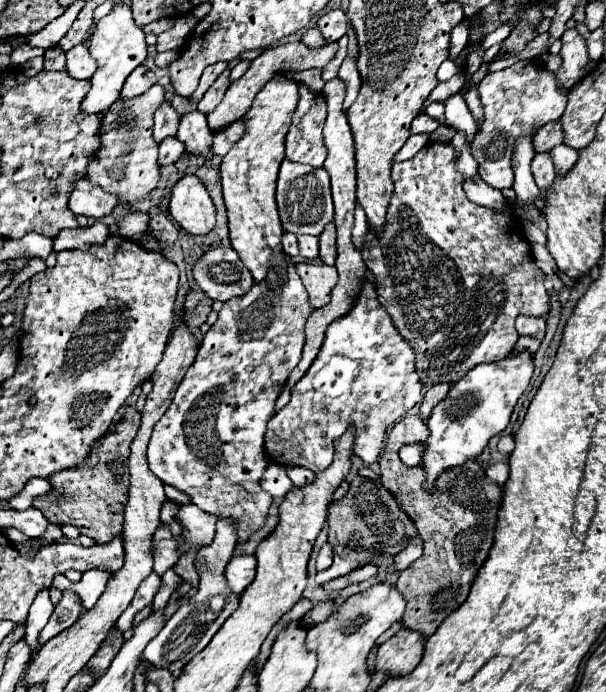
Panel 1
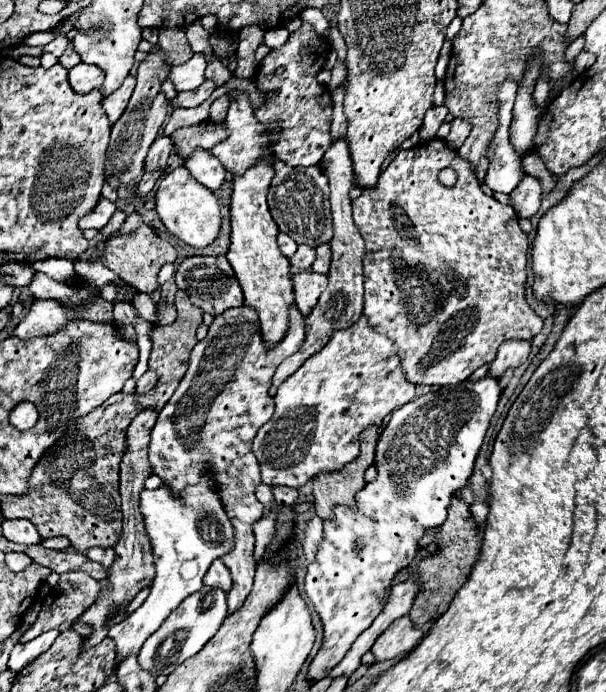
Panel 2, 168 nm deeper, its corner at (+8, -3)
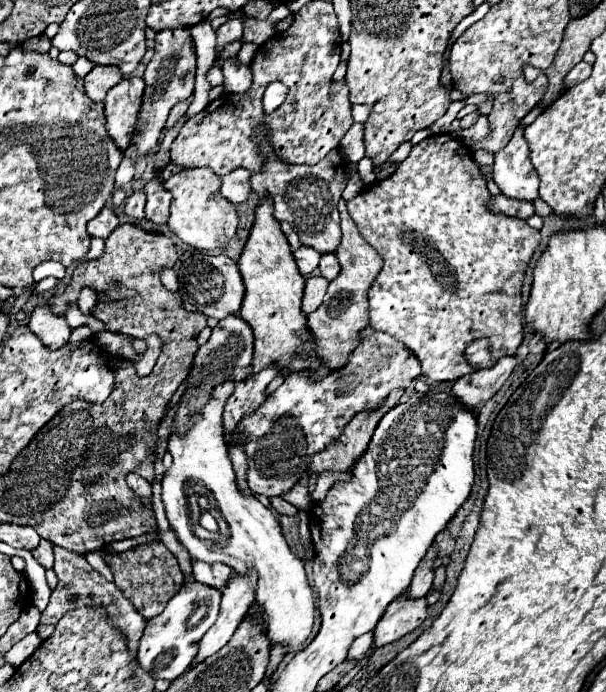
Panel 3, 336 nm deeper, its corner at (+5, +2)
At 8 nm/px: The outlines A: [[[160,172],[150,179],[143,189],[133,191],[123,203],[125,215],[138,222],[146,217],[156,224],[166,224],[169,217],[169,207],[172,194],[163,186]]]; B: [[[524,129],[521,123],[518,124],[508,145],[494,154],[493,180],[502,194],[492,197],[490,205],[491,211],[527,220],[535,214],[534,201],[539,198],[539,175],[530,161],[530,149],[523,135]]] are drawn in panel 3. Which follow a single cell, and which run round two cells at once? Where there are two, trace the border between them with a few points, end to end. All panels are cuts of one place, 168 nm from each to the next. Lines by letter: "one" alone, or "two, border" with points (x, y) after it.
A: two, border (143, 188), (146, 198), (144, 204), (145, 216)
B: two, border (502, 194), (518, 198), (533, 202)

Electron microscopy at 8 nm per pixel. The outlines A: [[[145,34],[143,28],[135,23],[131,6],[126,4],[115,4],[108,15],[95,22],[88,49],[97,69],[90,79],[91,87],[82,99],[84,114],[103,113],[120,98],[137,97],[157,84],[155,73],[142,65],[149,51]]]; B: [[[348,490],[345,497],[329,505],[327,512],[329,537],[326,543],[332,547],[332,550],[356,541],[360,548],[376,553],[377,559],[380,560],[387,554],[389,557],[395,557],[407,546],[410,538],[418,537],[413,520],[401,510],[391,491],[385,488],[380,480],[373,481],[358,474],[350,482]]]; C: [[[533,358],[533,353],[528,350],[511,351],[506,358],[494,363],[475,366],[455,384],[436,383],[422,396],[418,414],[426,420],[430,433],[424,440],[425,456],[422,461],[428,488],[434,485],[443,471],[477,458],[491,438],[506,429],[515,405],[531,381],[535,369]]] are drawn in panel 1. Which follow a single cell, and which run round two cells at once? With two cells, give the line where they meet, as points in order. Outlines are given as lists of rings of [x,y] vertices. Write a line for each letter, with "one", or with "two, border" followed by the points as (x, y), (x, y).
A: two, border (141, 65), (139, 64), (124, 80), (119, 93), (120, 97)
B: one
C: two, border (452, 384), (448, 393), (431, 410), (427, 420)

